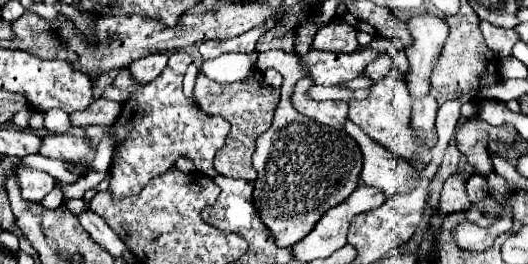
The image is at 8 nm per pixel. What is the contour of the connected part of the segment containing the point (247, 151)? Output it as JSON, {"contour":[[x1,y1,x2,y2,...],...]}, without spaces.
{"contour":[[255,71,251,77,247,77,243,81,235,81,235,83,217,83,217,81,207,79,203,73,199,73,197,81,195,81,195,97,199,101,201,111,205,111,209,115,221,115,223,119,227,119,231,123,227,143,215,157,217,173,225,175,225,177,255,181,257,171,251,165,255,139,263,131,267,131,273,123,273,113,279,105,279,89,273,89,271,85,267,85,261,71]]}

